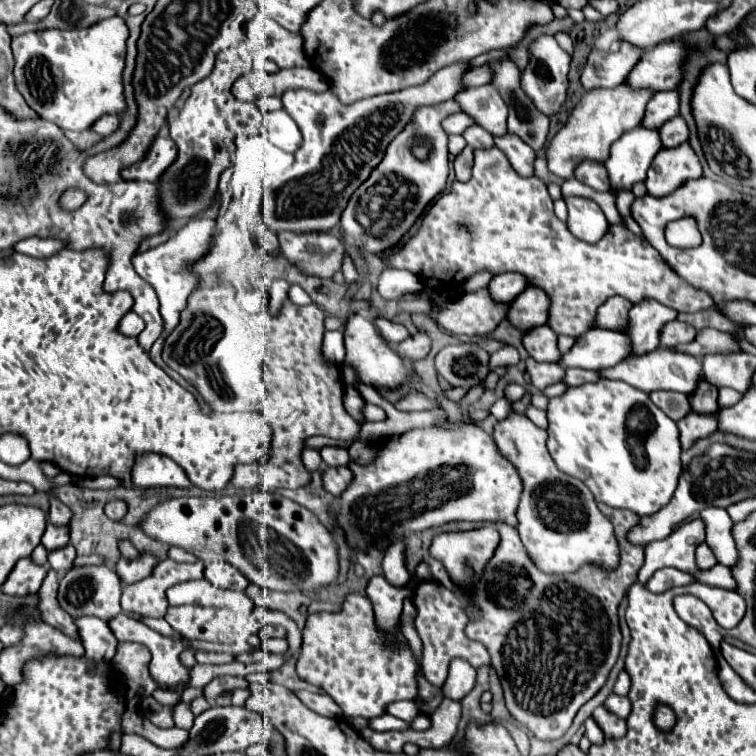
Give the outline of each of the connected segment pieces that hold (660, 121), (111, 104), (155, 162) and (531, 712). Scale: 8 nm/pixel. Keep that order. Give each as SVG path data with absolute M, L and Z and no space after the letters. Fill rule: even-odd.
M675 90L653 94L653 98L647 104L645 116L641 120L641 126L647 130L659 130L667 120L675 118L679 112L679 98Z
M121 16L79 30L39 30L13 36L15 86L43 120L57 124L61 130L87 130L99 116L125 110L121 74L127 36L129 28ZM47 90L51 90L51 96L43 98Z
M157 134L143 156L143 160L127 166L121 170L121 176L124 180L144 180L158 183L161 172L175 160L177 146L171 142L171 138Z
M599 504L599 510L611 520L615 528L615 536L619 542L619 564L613 570L603 570L601 566L585 564L583 568L567 576L551 576L537 570L521 544L517 528L511 528L505 522L497 522L495 526L501 534L501 542L475 590L475 602L479 602L483 618L479 622L469 622L465 628L471 640L485 644L491 656L491 666L495 668L503 686L505 702L511 716L517 722L525 724L529 732L539 740L559 740L569 730L577 710L587 700L591 700L591 696L595 696L605 684L621 648L617 608L627 588L637 580L639 568L643 566L643 548L629 544L625 538L627 530L639 520L639 516L631 510L619 510L607 504Z

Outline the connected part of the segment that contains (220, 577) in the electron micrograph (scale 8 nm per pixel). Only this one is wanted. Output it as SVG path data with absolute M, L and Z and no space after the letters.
M211 562L205 566L205 580L219 588L233 588L233 590L245 590L249 580L235 570L227 562Z

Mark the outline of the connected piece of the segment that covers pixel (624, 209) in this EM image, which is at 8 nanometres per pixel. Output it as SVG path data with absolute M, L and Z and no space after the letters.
M622 190L616 194L616 206L622 216L631 216L630 206L635 200L632 191Z

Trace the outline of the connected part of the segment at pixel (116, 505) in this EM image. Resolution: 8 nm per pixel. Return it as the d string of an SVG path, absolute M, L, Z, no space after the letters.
M111 500L107 506L105 506L105 514L111 518L111 520L123 520L123 516L127 514L127 504L123 500Z

